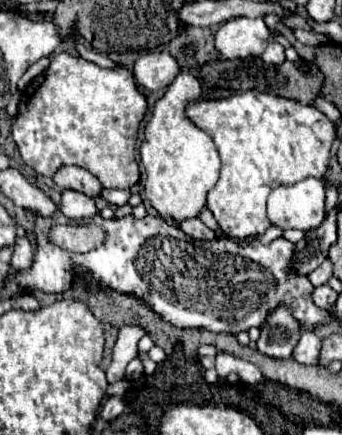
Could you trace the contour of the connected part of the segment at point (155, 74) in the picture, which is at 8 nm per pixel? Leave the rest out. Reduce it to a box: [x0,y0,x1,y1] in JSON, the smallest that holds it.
[132,51,180,91]

